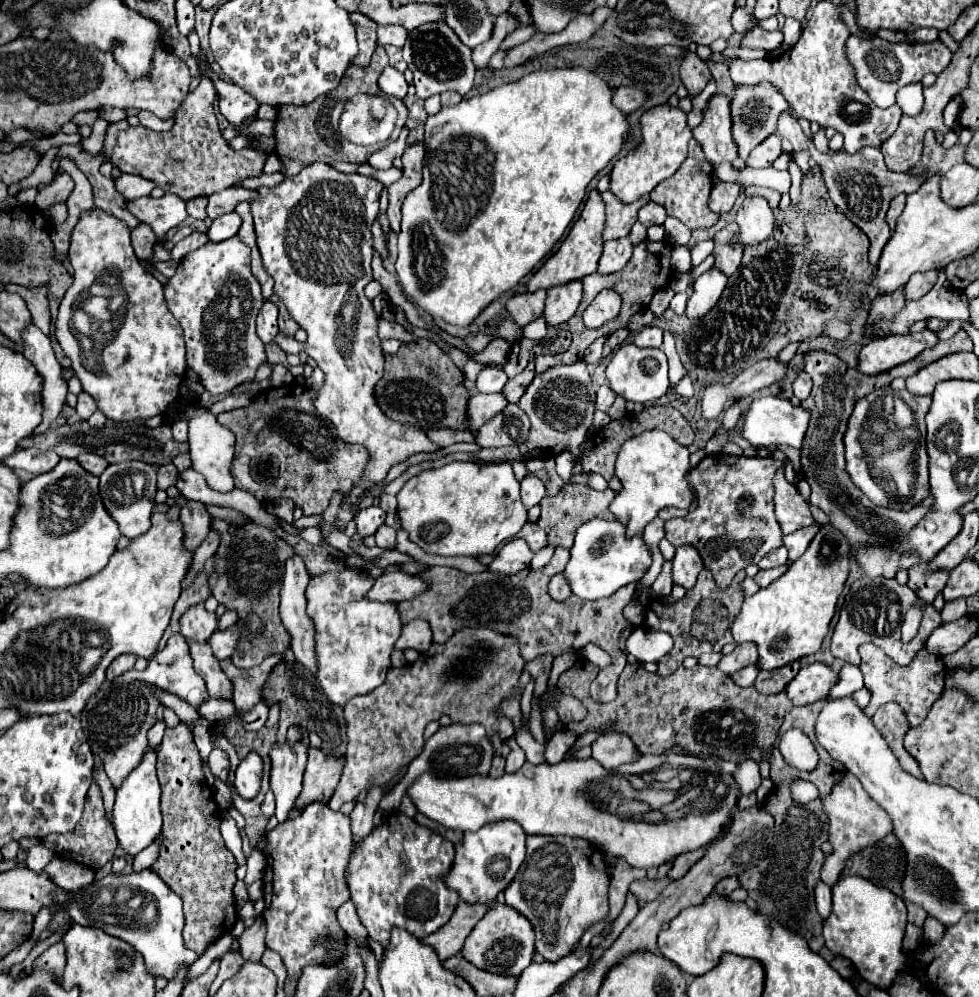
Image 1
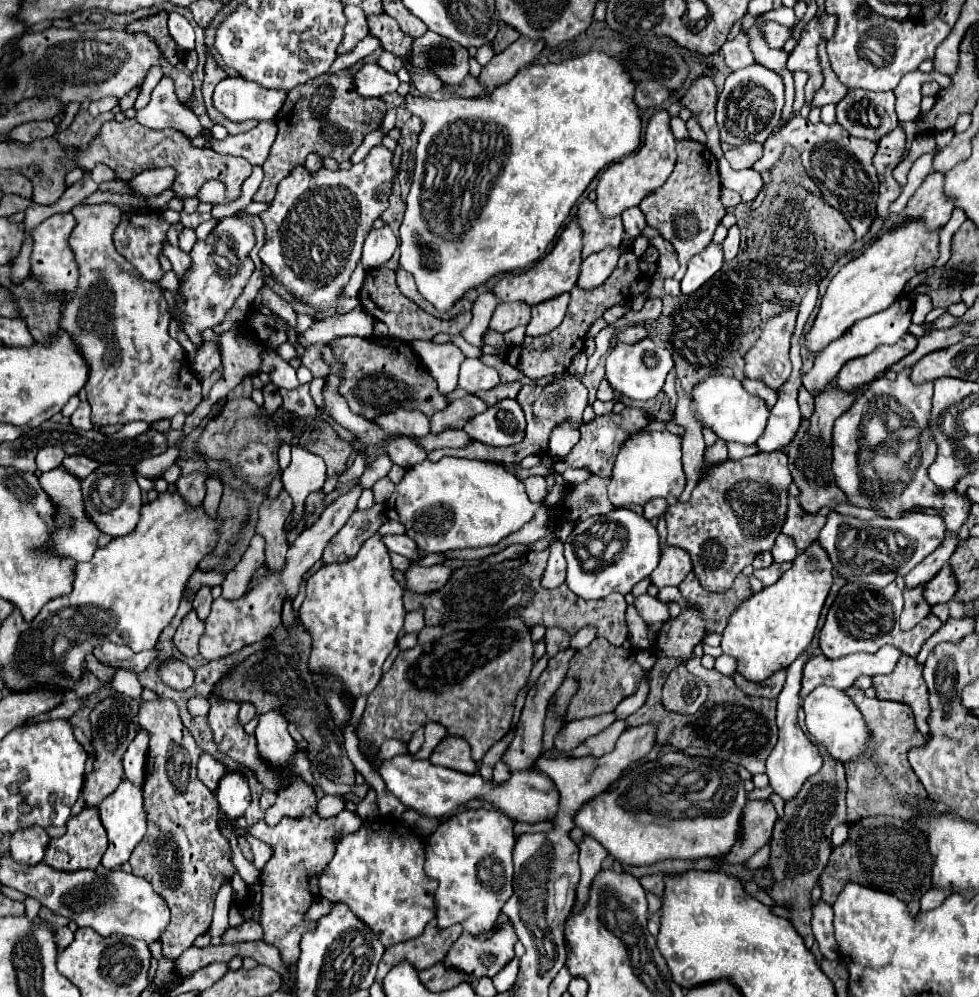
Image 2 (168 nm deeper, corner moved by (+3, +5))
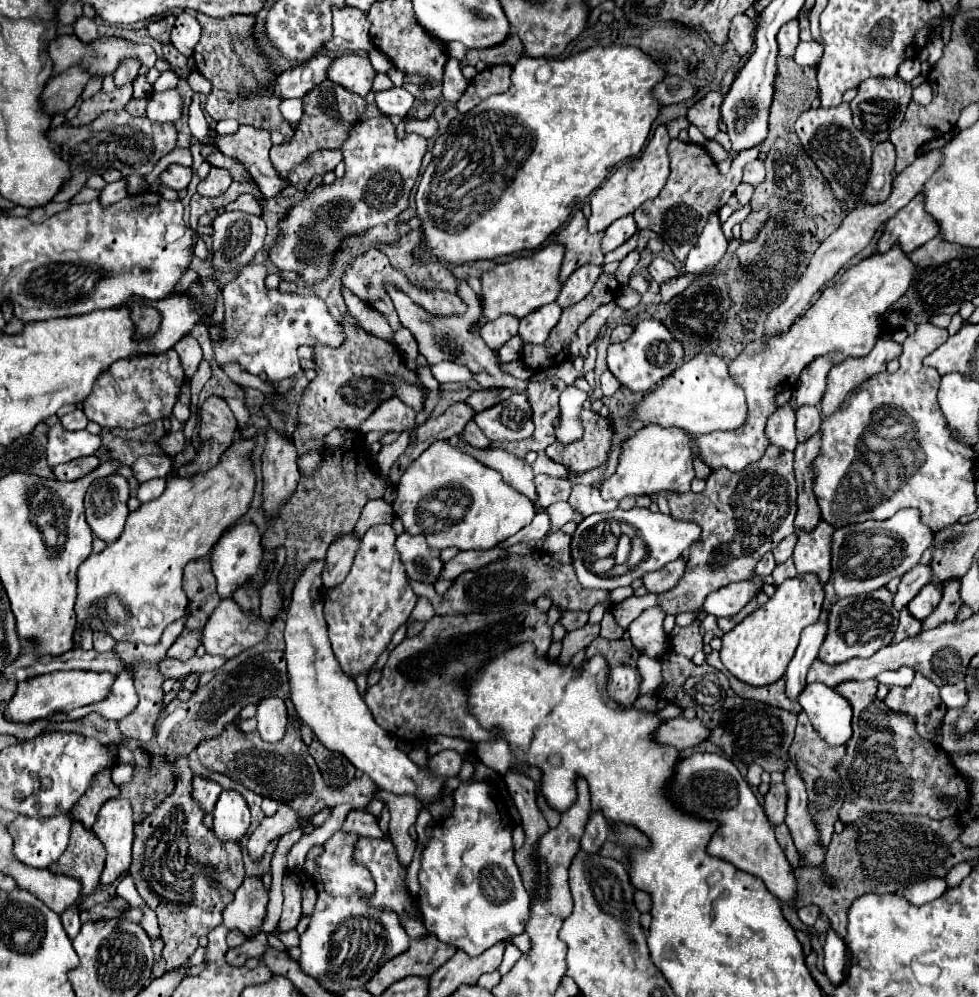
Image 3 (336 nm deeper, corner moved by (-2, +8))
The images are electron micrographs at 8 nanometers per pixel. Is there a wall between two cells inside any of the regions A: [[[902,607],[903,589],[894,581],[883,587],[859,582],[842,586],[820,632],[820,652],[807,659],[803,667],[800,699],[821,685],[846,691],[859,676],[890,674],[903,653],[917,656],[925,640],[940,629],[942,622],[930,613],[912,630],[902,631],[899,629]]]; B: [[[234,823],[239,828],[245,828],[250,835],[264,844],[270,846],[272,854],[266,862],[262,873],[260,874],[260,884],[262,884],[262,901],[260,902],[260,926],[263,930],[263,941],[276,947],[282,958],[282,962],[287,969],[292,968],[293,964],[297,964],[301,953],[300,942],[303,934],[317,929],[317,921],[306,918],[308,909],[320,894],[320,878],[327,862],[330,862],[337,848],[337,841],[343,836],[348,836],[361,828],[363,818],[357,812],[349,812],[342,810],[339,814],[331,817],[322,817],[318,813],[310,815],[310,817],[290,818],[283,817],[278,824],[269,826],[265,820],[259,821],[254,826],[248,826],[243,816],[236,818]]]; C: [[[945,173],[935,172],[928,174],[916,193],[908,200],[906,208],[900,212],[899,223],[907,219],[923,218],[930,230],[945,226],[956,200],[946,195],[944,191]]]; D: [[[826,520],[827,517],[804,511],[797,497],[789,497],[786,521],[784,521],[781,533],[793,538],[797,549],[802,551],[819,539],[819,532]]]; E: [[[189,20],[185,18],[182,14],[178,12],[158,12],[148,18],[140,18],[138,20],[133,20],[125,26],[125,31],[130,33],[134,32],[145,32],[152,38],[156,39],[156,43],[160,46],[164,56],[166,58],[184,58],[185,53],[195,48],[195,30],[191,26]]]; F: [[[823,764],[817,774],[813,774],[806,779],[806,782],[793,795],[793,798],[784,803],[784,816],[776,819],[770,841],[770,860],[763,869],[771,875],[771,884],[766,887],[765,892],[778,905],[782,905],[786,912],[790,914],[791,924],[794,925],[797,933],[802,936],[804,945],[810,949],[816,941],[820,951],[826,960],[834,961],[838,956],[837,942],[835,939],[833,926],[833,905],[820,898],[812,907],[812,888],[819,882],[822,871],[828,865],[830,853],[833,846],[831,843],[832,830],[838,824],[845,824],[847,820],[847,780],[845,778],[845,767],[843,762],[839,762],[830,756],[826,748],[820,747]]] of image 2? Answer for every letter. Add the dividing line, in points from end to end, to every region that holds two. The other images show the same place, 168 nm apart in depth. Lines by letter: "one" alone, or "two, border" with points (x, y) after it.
A: two, border (820, 653), (835, 659), (854, 652), (873, 652), (887, 644), (894, 645), (902, 653)
B: one
C: one
D: one
E: two, border (169, 14), (166, 20), (169, 35), (185, 52)
F: two, border (813, 907), (810, 910), (810, 926), (815, 940)

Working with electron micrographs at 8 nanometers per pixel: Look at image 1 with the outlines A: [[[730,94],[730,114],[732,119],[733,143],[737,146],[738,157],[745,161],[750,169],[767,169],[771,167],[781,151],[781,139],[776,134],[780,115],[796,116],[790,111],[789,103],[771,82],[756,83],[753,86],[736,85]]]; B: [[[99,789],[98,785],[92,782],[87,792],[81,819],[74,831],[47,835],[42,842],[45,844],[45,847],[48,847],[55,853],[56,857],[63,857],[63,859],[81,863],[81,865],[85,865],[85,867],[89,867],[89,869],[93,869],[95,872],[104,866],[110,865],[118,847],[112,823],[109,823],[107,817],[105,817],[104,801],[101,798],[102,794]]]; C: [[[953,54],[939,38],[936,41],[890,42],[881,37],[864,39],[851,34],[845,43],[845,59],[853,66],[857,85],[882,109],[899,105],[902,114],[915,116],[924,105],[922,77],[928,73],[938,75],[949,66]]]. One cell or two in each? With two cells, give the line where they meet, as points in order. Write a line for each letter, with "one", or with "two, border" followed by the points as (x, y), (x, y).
A: two, border (775, 134), (770, 134), (759, 142), (744, 160)
B: one
C: two, border (919, 82), (905, 84), (895, 94), (896, 103)

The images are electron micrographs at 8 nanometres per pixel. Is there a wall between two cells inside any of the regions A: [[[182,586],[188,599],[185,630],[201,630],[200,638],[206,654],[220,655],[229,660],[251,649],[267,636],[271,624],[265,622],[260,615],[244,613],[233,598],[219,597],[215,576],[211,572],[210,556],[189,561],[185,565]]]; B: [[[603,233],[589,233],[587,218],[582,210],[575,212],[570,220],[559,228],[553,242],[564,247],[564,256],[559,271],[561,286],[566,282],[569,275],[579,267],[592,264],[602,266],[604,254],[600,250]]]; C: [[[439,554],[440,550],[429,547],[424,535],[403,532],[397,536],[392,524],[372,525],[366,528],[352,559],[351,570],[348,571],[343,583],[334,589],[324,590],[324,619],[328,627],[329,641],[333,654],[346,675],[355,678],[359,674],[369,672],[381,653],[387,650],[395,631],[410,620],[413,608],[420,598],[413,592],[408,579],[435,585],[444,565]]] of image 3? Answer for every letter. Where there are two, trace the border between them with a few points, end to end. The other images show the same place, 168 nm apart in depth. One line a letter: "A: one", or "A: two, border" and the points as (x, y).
A: two, border (222, 600), (208, 616), (201, 630)
B: one
C: two, border (397, 536), (395, 548), (408, 578)

